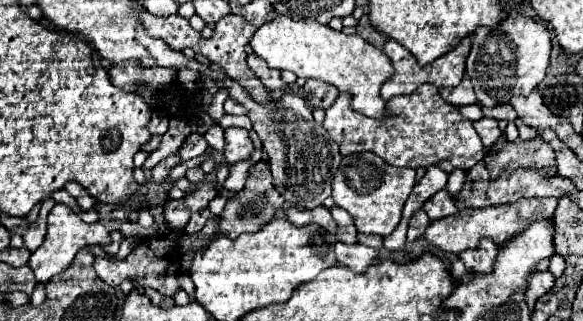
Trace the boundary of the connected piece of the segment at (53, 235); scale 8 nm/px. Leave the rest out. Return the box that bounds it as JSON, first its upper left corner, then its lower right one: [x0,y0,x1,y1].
[30,205,110,283]

